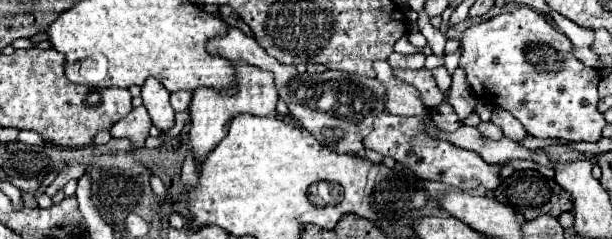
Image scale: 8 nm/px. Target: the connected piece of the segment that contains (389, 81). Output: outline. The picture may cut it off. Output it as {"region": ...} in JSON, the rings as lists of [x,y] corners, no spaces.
{"region":[[[375,61],[373,69],[377,73],[377,81],[385,85],[385,109],[393,115],[415,115],[415,117],[425,117],[429,115],[427,107],[421,103],[417,89],[411,85],[393,79],[391,67],[387,61]]]}

